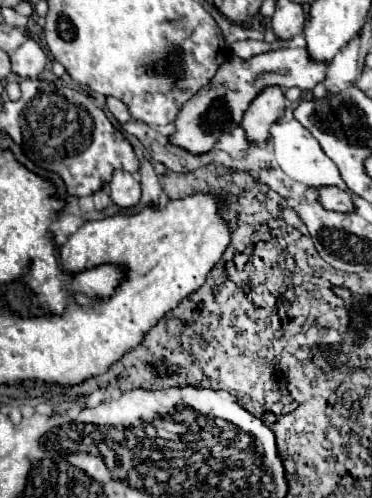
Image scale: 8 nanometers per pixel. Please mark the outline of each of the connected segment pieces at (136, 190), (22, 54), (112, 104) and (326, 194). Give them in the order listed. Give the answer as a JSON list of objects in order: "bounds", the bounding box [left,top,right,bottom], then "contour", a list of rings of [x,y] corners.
[{"bounds":[109,170,141,208],"contour":[[[123,170],[113,172],[113,180],[109,182],[109,198],[119,208],[133,208],[139,204],[141,198],[141,184],[139,180]]]},{"bounds":[11,38,47,78],"contour":[[[27,38],[15,52],[11,52],[11,70],[21,78],[37,78],[47,62],[47,54],[39,42]]]},{"bounds":[107,98,131,124],"contour":[[[107,98],[107,110],[113,114],[113,118],[119,122],[119,124],[125,124],[131,120],[131,114],[127,112],[127,106],[117,100],[117,98]]]},{"bounds":[317,186,351,212],"contour":[[[321,186],[317,188],[317,200],[325,210],[333,212],[351,212],[351,200],[347,200],[347,194],[335,186]]]}]

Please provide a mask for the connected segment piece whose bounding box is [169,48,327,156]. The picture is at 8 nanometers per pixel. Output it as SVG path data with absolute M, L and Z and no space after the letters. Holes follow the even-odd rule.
M305 48L271 50L271 52L257 54L249 60L241 60L233 56L225 60L219 66L215 78L181 108L181 112L175 118L175 132L169 136L169 144L187 150L193 156L207 154L209 150L215 148L221 134L231 132L235 126L241 124L245 110L259 96L259 92L265 90L265 86L279 86L279 88L297 86L301 90L313 90L315 84L323 82L325 70L327 70L327 64L311 64L311 60L307 60ZM281 66L289 70L287 76L277 74Z

